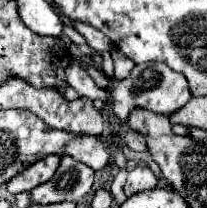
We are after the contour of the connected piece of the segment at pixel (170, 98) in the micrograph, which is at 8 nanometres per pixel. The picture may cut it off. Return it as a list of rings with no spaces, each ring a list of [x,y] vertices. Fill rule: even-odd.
[[[141,63],[141,65],[135,65],[133,71],[129,73],[127,79],[121,79],[121,81],[111,81],[109,77],[101,75],[97,71],[97,77],[93,77],[95,83],[109,91],[111,93],[111,105],[113,105],[113,113],[119,121],[127,121],[131,109],[147,109],[147,111],[153,111],[153,113],[159,113],[159,115],[167,115],[169,113],[175,113],[179,111],[189,99],[191,99],[191,93],[189,93],[189,83],[187,79],[181,75],[181,73],[175,73],[171,71],[165,63]],[[115,89],[119,93],[119,97],[123,99],[123,103],[127,103],[127,107],[115,107]]]

